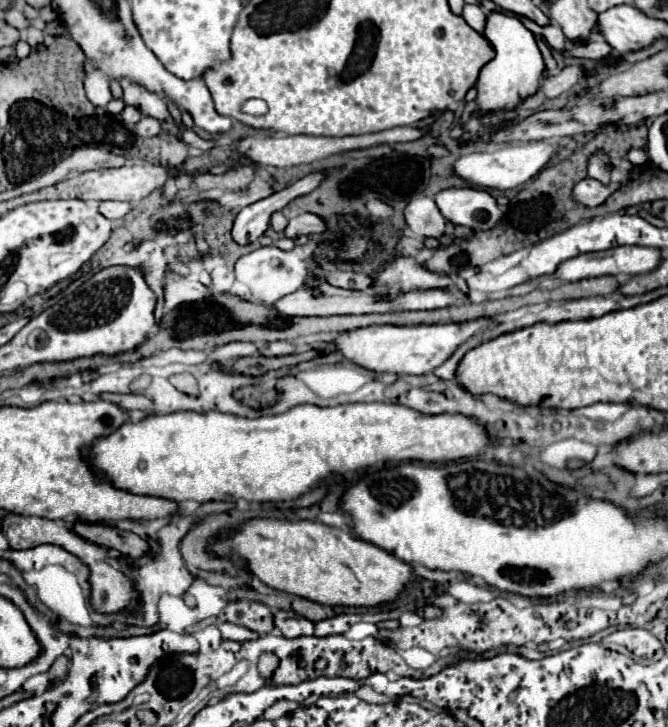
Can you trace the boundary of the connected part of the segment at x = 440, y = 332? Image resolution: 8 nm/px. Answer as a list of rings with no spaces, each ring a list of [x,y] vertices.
[[[479,317],[465,323],[435,323],[435,325],[379,325],[367,329],[355,329],[341,333],[335,339],[335,349],[349,361],[377,371],[377,373],[397,373],[397,375],[423,375],[433,373],[441,367],[461,343],[471,339],[475,333],[489,329],[491,317]]]

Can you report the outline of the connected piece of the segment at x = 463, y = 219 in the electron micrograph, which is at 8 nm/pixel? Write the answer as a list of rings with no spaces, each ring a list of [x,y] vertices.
[[[471,187],[441,191],[435,197],[435,203],[447,221],[471,229],[481,229],[481,231],[491,229],[503,217],[495,199],[487,191]]]

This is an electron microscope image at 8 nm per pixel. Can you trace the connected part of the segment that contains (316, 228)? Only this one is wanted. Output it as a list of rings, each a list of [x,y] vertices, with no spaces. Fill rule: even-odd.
[[[301,213],[293,219],[289,219],[285,231],[283,231],[283,237],[289,237],[289,239],[297,239],[299,235],[309,235],[309,233],[321,233],[325,231],[325,223],[313,215],[313,213]]]

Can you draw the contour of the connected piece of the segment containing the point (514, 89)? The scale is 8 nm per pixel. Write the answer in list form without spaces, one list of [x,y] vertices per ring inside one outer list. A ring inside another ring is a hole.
[[[491,11],[485,23],[483,37],[495,51],[495,57],[483,65],[477,79],[477,107],[487,113],[481,123],[483,125],[499,125],[501,115],[509,115],[513,107],[517,107],[527,95],[535,93],[541,85],[541,77],[545,71],[543,55],[535,43],[535,35],[519,21],[515,15],[505,15],[501,11]]]

